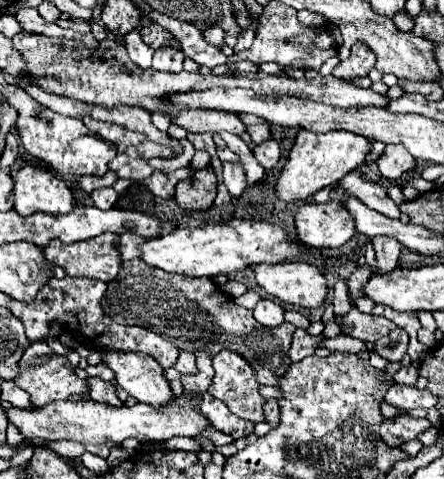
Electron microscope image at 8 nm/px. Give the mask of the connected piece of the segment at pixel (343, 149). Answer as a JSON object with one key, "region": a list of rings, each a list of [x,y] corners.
{"region":[[[299,131],[295,145],[285,161],[285,167],[277,179],[275,195],[289,203],[289,201],[307,201],[311,199],[319,189],[341,181],[347,173],[355,171],[369,153],[369,139],[361,139],[353,133],[323,133],[313,135],[311,131]]]}

